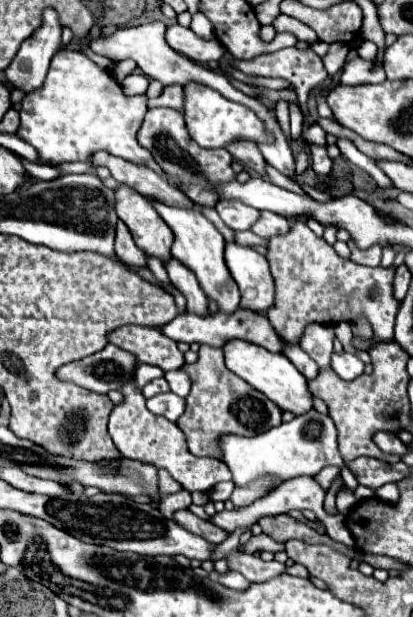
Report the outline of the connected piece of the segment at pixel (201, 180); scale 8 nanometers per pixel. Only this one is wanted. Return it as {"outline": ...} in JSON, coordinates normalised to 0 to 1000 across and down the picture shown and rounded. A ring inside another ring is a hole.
{"outline":[[[409,173],[361,177],[351,186],[351,196],[332,216],[332,229],[375,251],[375,261],[385,261],[395,277],[424,297],[433,297],[443,313],[477,332],[521,335],[521,329],[530,323],[511,310],[511,300],[525,293],[554,293],[569,287],[569,280],[559,274],[559,261],[564,261],[559,248],[550,241],[492,241],[492,238],[472,235],[472,229],[458,222],[458,216],[448,209],[443,186],[429,177],[409,177]]]}

